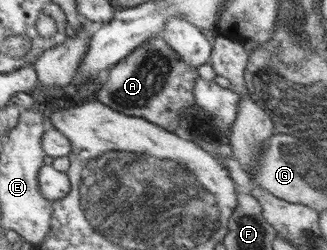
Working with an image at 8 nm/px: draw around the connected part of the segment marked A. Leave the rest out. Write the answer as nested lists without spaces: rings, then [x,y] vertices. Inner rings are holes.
[[[160,35],[147,39],[133,53],[120,60],[102,77],[102,86],[97,98],[107,102],[105,106],[117,110],[121,114],[133,115],[159,124],[167,130],[177,130],[177,116],[184,116],[196,102],[193,94],[195,80],[199,72],[195,65],[189,65],[181,59],[181,55],[169,46]],[[163,118],[163,122],[161,122]]]

